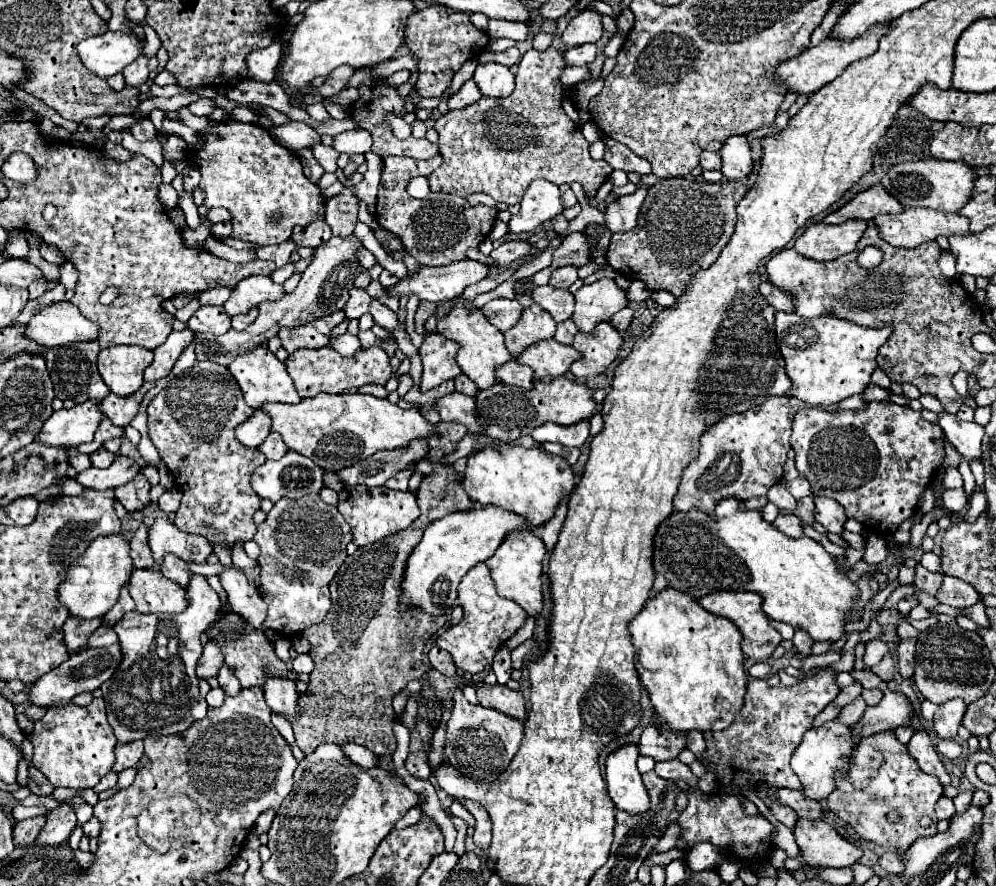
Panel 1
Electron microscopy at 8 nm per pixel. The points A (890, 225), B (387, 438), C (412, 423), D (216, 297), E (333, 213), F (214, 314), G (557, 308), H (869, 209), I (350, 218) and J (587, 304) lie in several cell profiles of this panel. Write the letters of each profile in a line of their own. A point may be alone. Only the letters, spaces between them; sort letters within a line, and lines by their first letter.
A
B C
D
E I
F
G
H
J

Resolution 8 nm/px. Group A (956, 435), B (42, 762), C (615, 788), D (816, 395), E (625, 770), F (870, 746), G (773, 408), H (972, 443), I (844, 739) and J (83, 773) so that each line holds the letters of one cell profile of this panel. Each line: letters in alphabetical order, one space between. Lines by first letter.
A H
B J
C E
D
F
G
I

